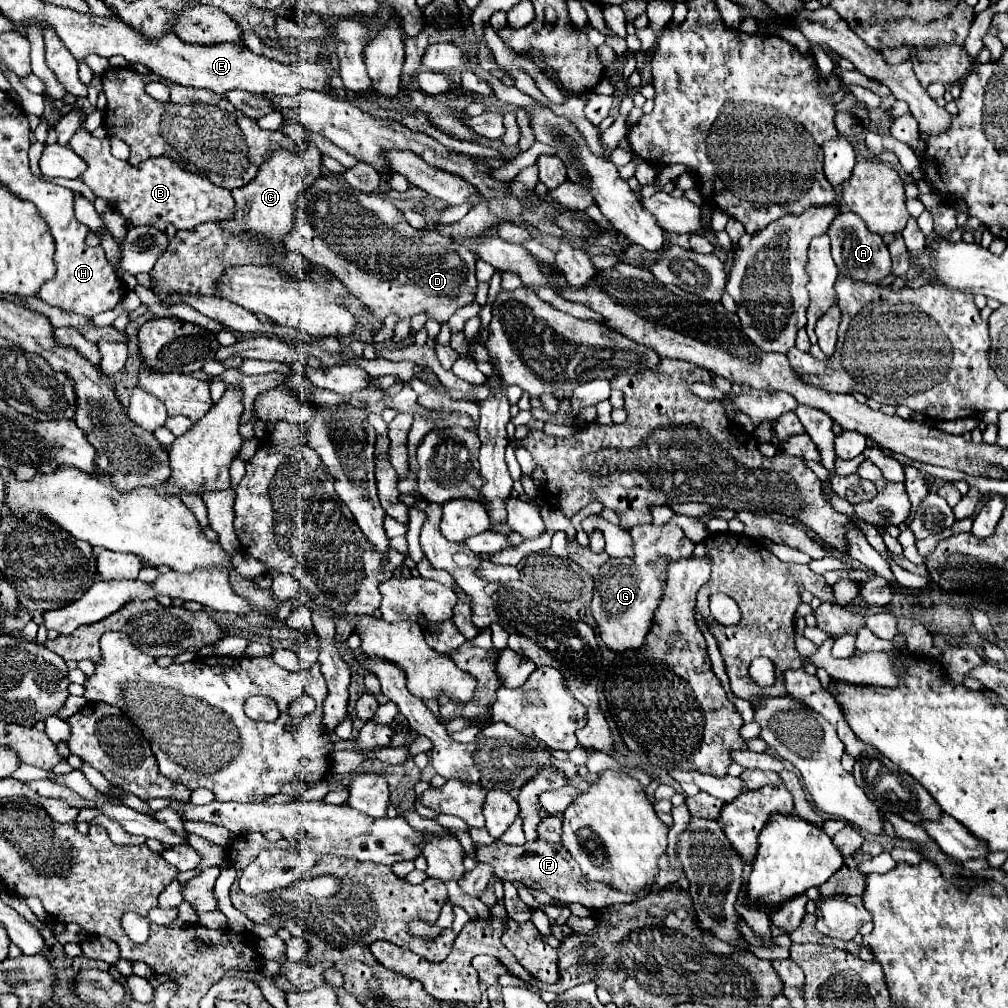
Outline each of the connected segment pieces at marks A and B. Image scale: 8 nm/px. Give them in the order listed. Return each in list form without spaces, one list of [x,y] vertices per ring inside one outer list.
[[[852,211],[840,213],[832,221],[828,229],[828,237],[832,239],[832,257],[842,275],[848,275],[854,281],[880,285],[880,281],[892,273],[892,259],[890,259],[886,243],[882,241],[880,235],[870,233],[868,227],[862,223],[862,219],[856,213]]]
[[[84,127],[74,133],[70,147],[88,165],[82,181],[92,189],[96,197],[106,199],[114,209],[118,209],[132,227],[150,225],[164,231],[166,225],[172,223],[176,229],[194,229],[198,223],[230,219],[234,213],[234,199],[228,189],[182,169],[168,157],[152,157],[134,167],[128,161],[120,161],[110,155],[108,137],[96,139],[86,133]]]

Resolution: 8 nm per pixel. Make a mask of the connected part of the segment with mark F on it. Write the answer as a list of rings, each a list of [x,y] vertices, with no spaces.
[[[532,841],[524,845],[502,845],[494,843],[490,847],[474,847],[476,855],[482,859],[482,863],[488,863],[494,867],[494,873],[502,881],[522,883],[526,887],[532,887],[536,891],[544,891],[554,899],[566,901],[566,903],[580,903],[588,909],[604,909],[614,903],[630,903],[632,895],[622,895],[622,891],[612,891],[608,883],[596,883],[590,881],[578,867],[578,863],[568,855],[568,851],[560,845],[550,845],[542,841]]]

